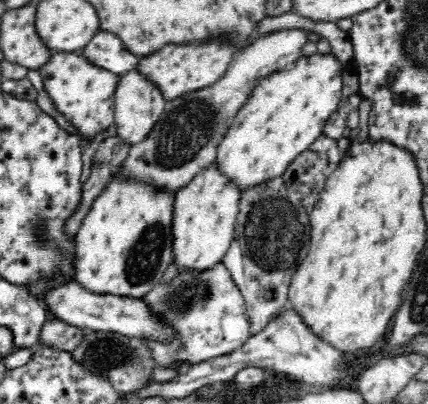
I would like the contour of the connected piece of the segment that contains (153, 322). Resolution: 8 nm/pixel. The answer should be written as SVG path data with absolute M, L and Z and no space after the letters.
M72 278L66 283L60 283L53 287L48 287L39 298L45 310L52 312L55 318L80 328L84 331L104 331L118 332L122 335L136 337L150 337L150 339L160 339L165 341L171 337L171 328L153 318L153 314L147 310L139 298L125 297L114 294L98 294L90 291Z

